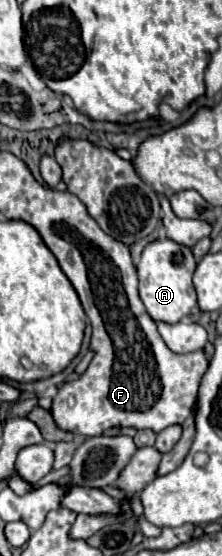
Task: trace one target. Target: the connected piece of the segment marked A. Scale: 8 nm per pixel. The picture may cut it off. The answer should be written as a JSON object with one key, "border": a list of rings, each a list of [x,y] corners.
{"border":[[[158,239],[144,247],[140,263],[138,263],[138,279],[140,279],[140,299],[154,321],[178,323],[186,315],[190,315],[192,307],[196,307],[196,291],[192,285],[192,273],[196,269],[194,255],[188,247],[178,245],[170,239]]]}

